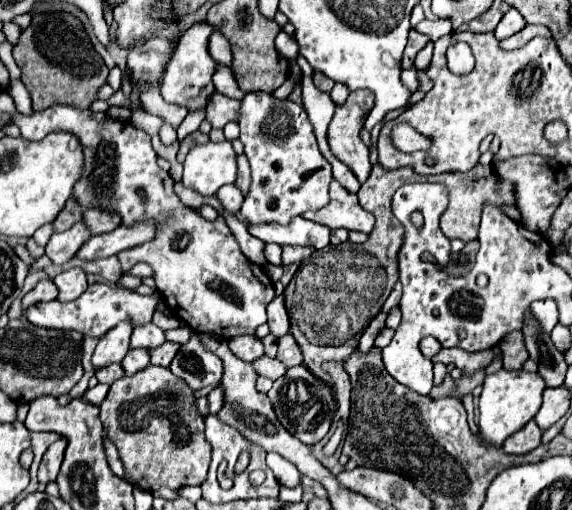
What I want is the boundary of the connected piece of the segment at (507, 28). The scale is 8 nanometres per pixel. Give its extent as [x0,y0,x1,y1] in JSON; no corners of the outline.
[494,8,526,40]

